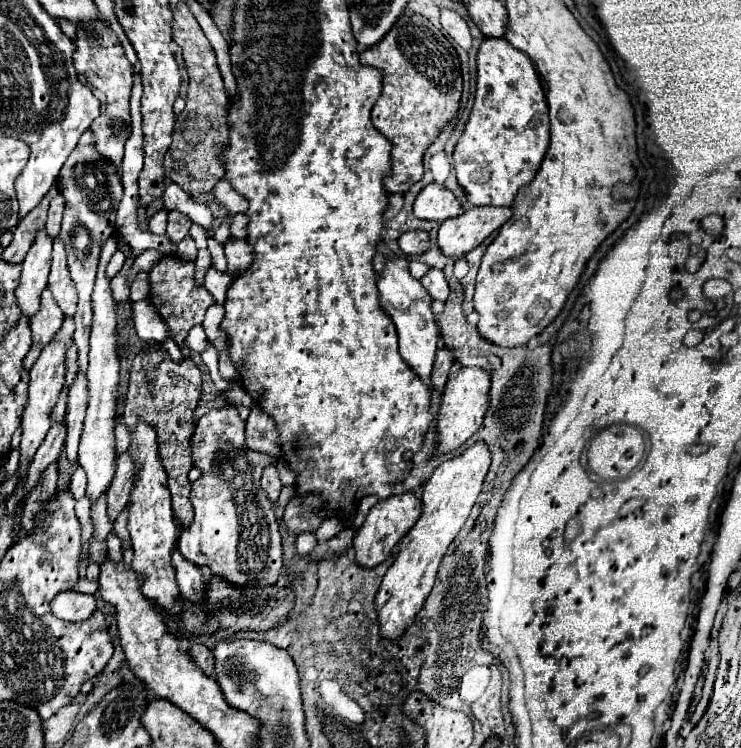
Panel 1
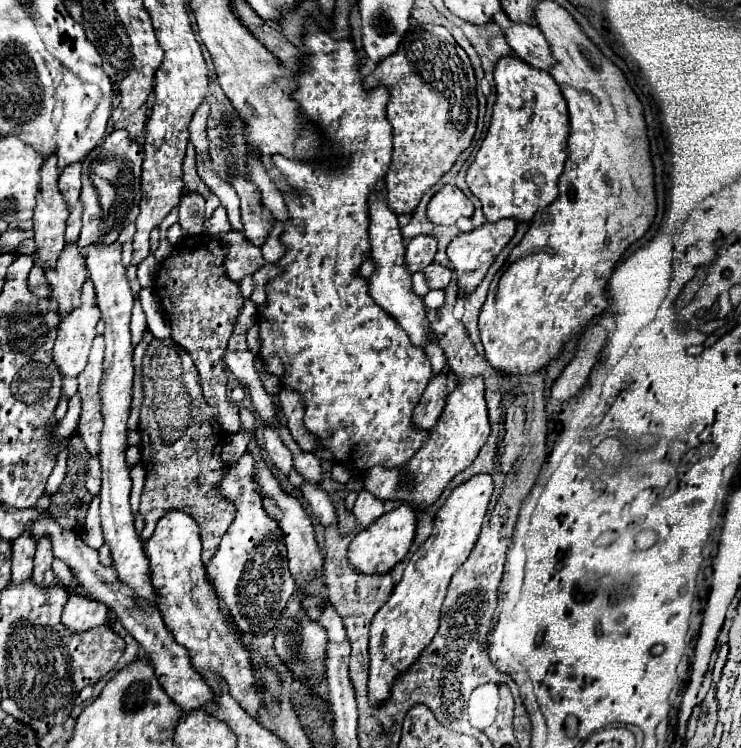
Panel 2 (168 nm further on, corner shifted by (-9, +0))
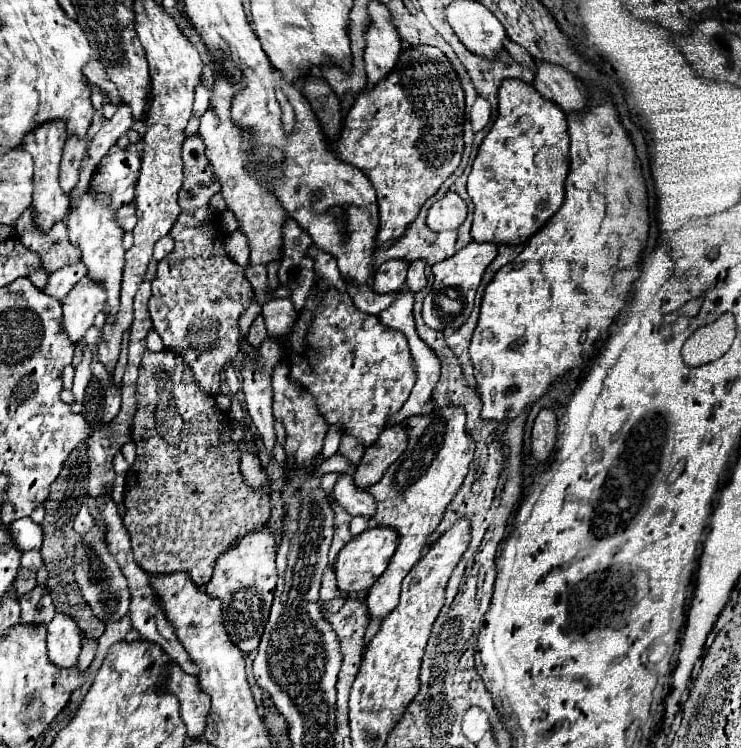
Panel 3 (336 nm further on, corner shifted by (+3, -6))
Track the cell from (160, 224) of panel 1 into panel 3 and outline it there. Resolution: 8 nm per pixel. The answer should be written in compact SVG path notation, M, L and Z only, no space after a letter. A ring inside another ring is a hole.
M170 235L162 237L158 243L156 243L156 249L154 249L154 259L160 261L160 259L166 259L170 253L174 251L174 241Z

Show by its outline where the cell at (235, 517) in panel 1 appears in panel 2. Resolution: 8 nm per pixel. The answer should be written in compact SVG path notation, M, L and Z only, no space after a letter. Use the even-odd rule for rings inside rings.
M246 451L236 463L230 463L218 483L218 493L234 501L236 517L232 527L224 533L212 561L206 563L206 575L216 587L222 605L228 609L238 629L248 635L262 635L270 631L296 585L288 571L284 535L280 533L278 521L274 521L264 509L264 499L256 489L254 473L254 457Z

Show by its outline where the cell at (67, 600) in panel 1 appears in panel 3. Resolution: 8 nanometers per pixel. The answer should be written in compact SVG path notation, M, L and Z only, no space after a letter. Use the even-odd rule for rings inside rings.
M56 613L48 625L48 659L56 667L70 669L80 655L80 631L70 615Z

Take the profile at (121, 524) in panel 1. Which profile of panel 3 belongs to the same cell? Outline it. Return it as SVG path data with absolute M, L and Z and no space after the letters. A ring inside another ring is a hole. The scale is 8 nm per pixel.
M146 351L144 357L142 357L142 363L140 363L140 377L138 377L138 413L134 415L134 423L132 423L132 441L136 443L136 461L134 465L130 467L130 473L126 473L126 495L124 495L124 507L126 507L126 515L124 515L124 527L128 529L130 533L130 539L132 539L132 551L134 551L134 559L136 563L146 571L146 573L152 573L152 575L164 575L164 573L176 573L176 571L186 571L190 573L192 577L192 583L196 583L198 587L206 585L208 579L212 577L212 571L214 571L214 563L218 559L218 555L222 555L236 539L240 539L240 535L246 535L248 531L258 531L260 527L268 527L270 523L270 495L264 495L264 491L252 491L252 487L248 487L248 483L244 483L244 477L240 475L240 455L242 451L252 451L252 453L258 453L258 447L256 447L256 437L254 433L248 429L242 437L242 445L236 447L236 443L232 441L230 437L230 431L226 429L226 425L230 423L230 415L228 411L222 411L216 403L216 397L214 395L206 395L204 391L200 391L194 375L192 375L192 369L184 363L182 355L176 355L172 351L160 351L160 353L154 353L154 351Z

